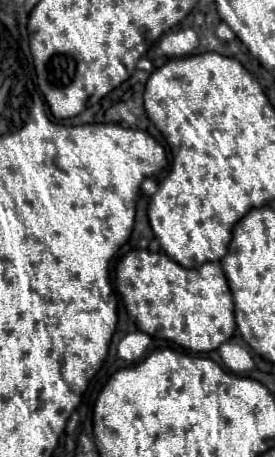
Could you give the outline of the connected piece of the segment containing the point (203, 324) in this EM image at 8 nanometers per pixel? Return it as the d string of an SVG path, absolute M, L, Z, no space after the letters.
M133 250L117 264L115 284L129 318L153 338L171 340L195 354L207 354L231 340L235 332L233 298L219 262L187 270L163 252Z

